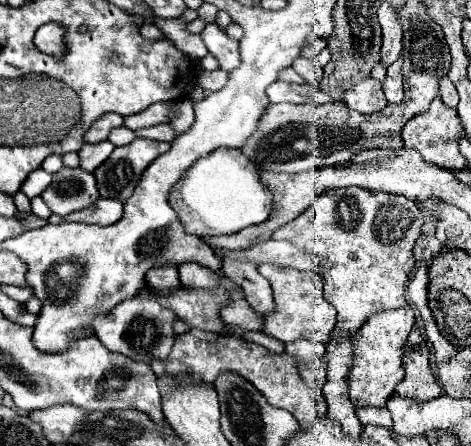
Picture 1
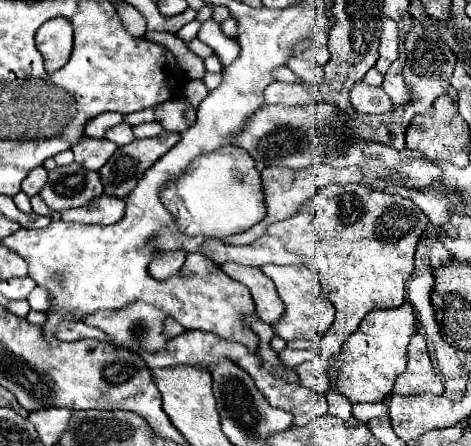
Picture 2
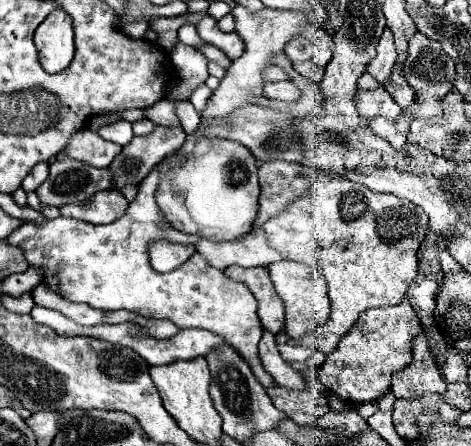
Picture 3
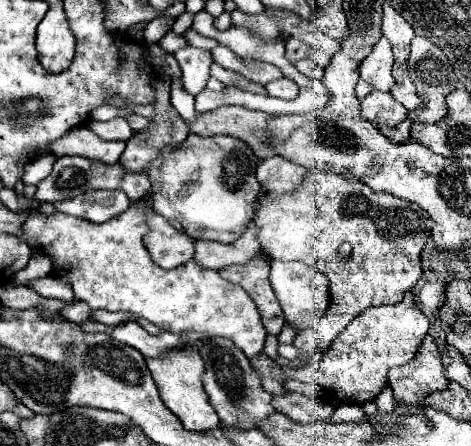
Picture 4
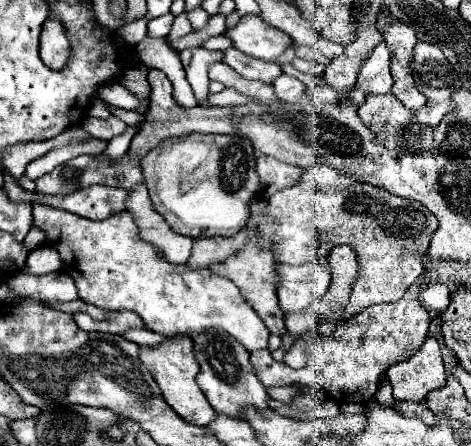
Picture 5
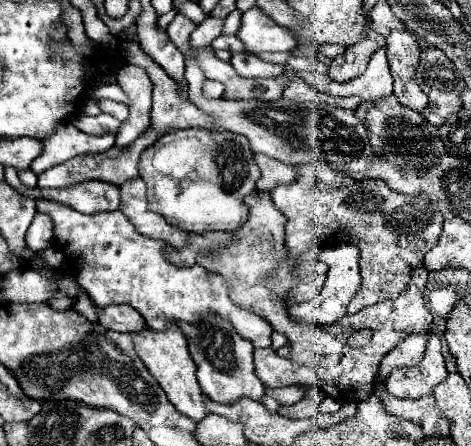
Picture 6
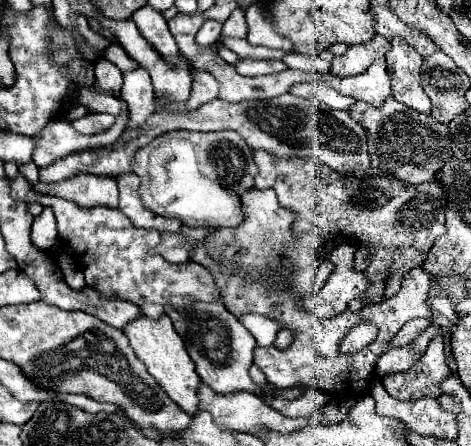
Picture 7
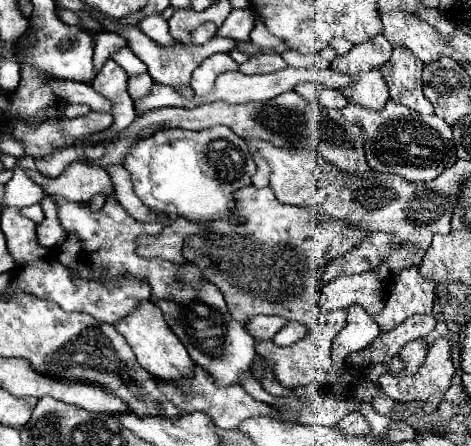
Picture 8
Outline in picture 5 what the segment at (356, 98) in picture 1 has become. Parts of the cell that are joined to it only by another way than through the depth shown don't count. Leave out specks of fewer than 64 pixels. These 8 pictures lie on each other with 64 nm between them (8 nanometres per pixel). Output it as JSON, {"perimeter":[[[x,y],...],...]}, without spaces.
{"perimeter":[[[392,94],[368,96],[366,102],[358,108],[358,116],[368,124],[376,136],[390,148],[406,150],[432,150],[432,128],[418,124],[418,134],[402,134],[408,124],[416,124],[412,110],[402,106],[402,102]]]}

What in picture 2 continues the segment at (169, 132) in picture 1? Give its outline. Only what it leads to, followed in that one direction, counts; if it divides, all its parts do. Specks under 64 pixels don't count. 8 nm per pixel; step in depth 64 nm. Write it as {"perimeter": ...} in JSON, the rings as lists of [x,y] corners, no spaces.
{"perimeter":[[[160,122],[140,124],[138,128],[134,128],[134,136],[136,138],[154,138],[154,136],[160,136],[162,132],[164,132],[164,126]]]}

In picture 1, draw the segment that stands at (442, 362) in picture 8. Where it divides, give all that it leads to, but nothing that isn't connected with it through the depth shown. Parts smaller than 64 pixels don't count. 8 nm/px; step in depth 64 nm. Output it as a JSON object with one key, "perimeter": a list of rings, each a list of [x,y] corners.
{"perimeter":[[[412,328],[402,356],[406,378],[396,386],[396,392],[400,396],[420,400],[420,402],[440,396],[442,388],[430,370],[428,358],[430,358],[430,350],[426,346],[422,332],[418,328]]]}

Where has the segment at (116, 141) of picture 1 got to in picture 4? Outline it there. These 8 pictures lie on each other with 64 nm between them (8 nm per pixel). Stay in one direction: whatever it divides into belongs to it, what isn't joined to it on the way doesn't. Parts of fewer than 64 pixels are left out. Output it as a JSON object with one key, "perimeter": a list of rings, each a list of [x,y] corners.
{"perimeter":[[[116,117],[114,120],[105,122],[92,120],[92,122],[88,124],[88,128],[92,128],[92,132],[96,132],[102,140],[106,141],[128,142],[134,135],[127,120],[121,117]]]}

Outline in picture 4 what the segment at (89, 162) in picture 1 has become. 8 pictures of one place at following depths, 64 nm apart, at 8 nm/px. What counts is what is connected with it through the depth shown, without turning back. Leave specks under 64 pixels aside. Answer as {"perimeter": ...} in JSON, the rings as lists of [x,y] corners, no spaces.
{"perimeter":[[[80,126],[68,132],[60,142],[52,144],[56,156],[84,156],[88,160],[116,164],[124,152],[124,142],[104,142],[90,128]]]}

